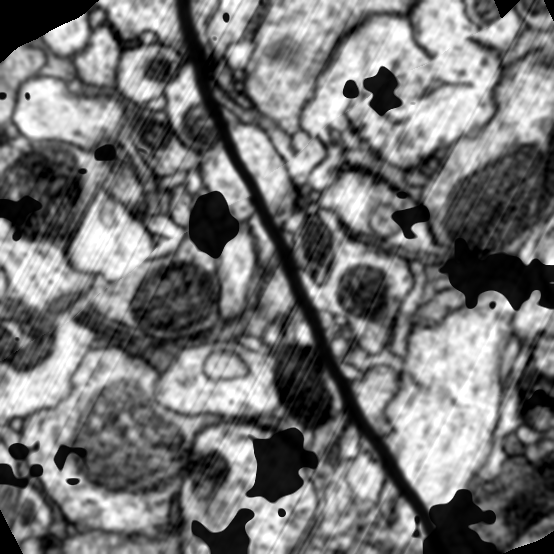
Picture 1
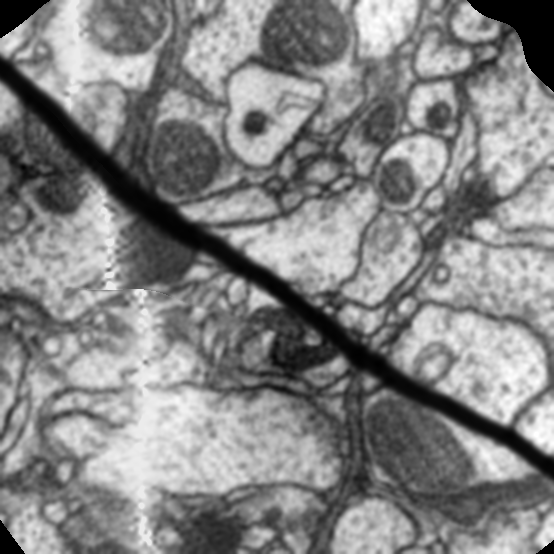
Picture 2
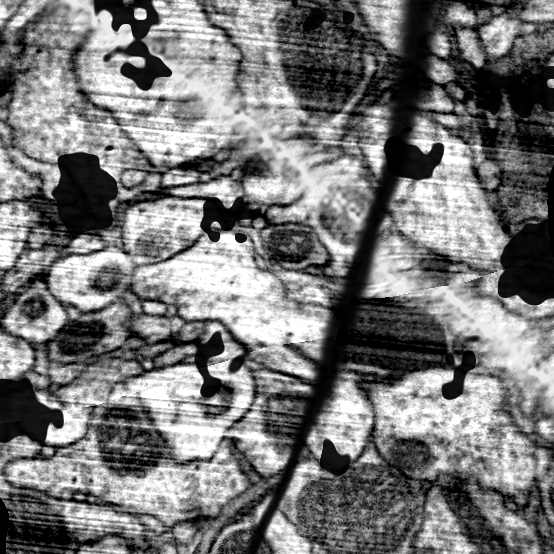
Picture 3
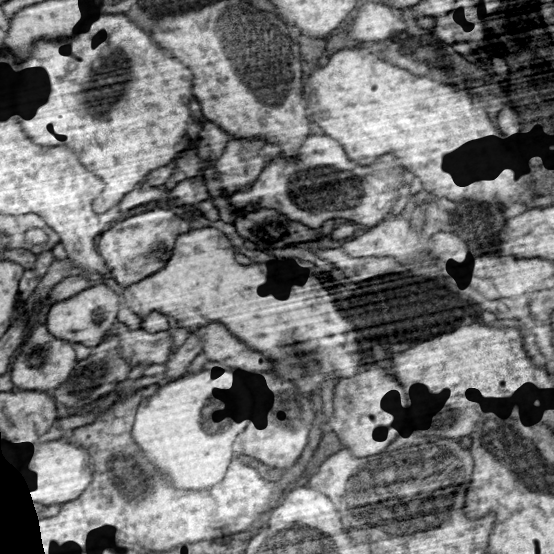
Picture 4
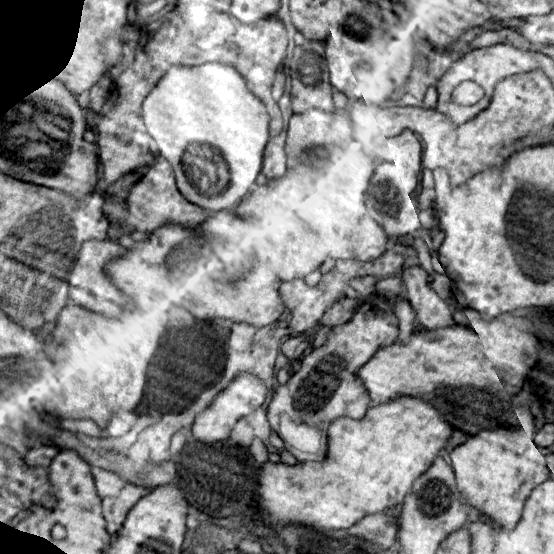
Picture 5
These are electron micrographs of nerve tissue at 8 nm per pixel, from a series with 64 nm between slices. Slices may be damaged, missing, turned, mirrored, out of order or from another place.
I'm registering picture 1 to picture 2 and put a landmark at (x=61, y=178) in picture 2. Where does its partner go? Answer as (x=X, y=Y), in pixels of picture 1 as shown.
(x=191, y=466)

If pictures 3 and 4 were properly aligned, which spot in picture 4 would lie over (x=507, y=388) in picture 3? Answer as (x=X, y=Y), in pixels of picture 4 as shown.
(x=527, y=331)

